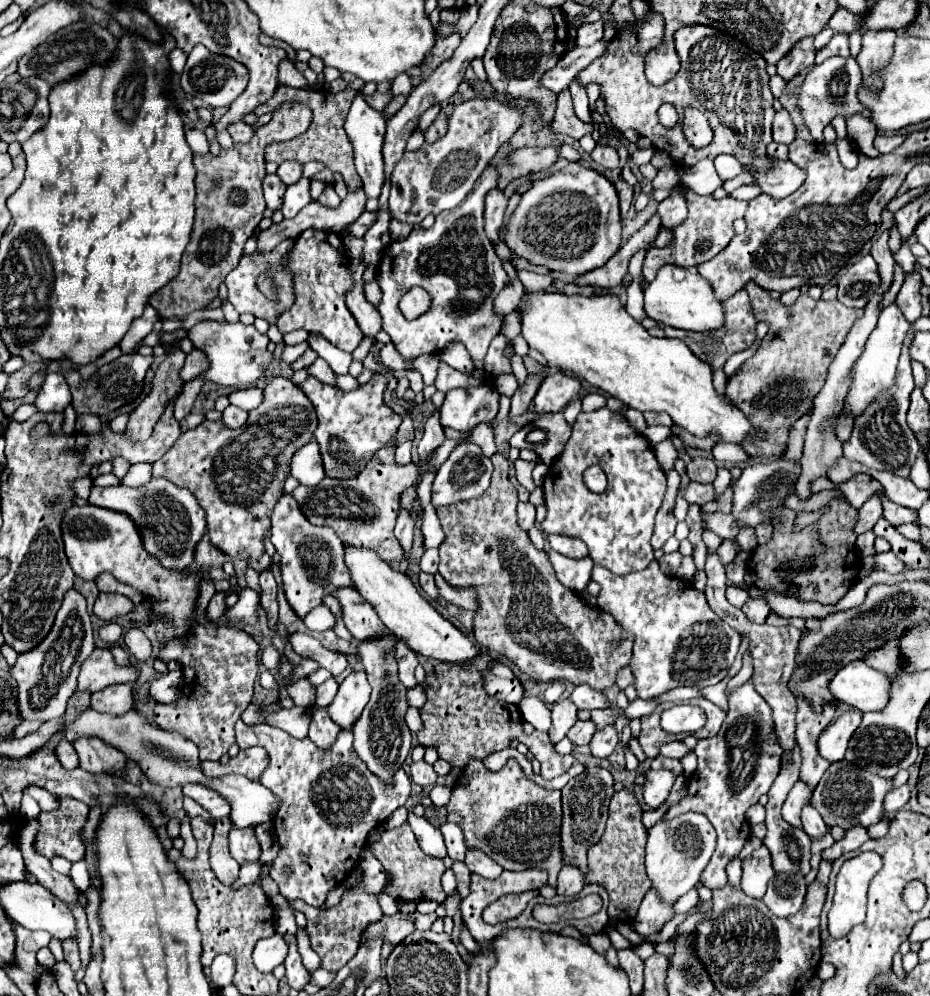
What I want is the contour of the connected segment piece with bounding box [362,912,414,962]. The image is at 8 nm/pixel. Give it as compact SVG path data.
M398 912L394 916L384 916L382 920L368 924L368 930L362 932L362 942L372 936L384 936L384 944L382 944L382 962L384 962L394 950L394 946L412 932L414 932L412 916Z

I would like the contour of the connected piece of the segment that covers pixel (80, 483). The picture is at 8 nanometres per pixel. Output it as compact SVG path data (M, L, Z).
M80 478L72 484L74 492L78 498L88 498L90 496L90 488L92 488L92 480L90 478Z

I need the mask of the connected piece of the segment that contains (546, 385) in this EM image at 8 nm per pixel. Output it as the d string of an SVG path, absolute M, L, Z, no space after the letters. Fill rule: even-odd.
M556 372L540 384L540 388L534 396L534 410L542 412L542 414L560 412L578 396L580 388L582 386L580 386L578 378L568 376L564 372Z

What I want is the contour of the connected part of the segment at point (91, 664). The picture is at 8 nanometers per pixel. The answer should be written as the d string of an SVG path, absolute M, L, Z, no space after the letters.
M96 648L80 668L76 692L84 692L84 690L98 692L112 684L134 682L136 678L138 678L138 672L134 666L130 668L118 666L108 648Z

